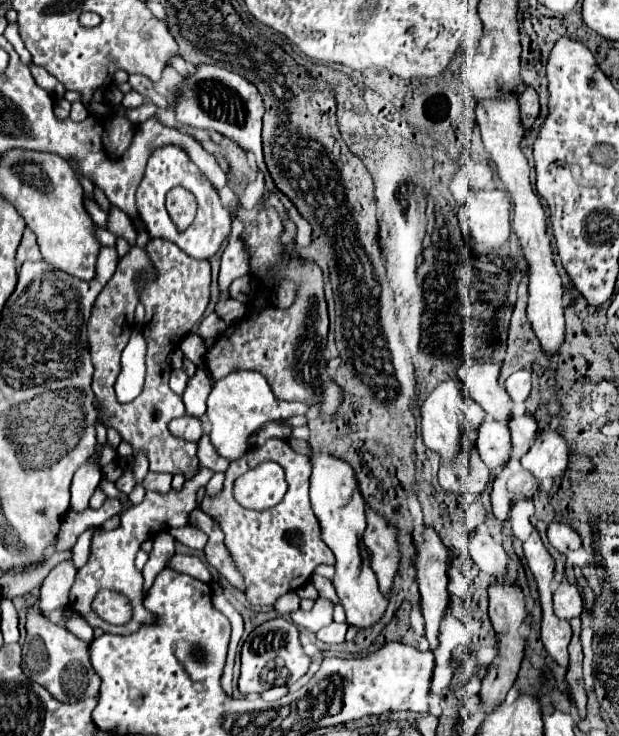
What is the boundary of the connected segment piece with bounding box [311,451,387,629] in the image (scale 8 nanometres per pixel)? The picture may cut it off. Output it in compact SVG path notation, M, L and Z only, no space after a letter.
M325 451L313 453L313 473L311 473L311 507L321 523L323 541L335 553L337 573L333 585L347 613L347 625L357 629L369 629L383 617L387 609L387 599L383 599L377 579L369 569L369 557L365 553L361 535L365 531L365 499L359 491L355 471L343 459L329 455Z

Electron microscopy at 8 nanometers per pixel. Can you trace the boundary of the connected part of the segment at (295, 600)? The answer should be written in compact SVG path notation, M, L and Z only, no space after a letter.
M287 593L287 595L283 595L283 597L279 597L277 599L277 603L275 603L275 611L279 613L279 615L283 615L283 617L287 617L287 615L291 615L293 611L297 611L299 609L299 597L297 597L297 593Z

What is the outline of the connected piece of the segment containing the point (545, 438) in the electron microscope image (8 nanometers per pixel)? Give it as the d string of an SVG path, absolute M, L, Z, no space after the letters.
M543 429L529 453L521 459L521 465L531 471L539 481L557 479L567 469L567 443L555 429Z

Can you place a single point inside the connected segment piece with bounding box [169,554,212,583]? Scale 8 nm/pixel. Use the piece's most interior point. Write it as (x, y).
(191, 565)

